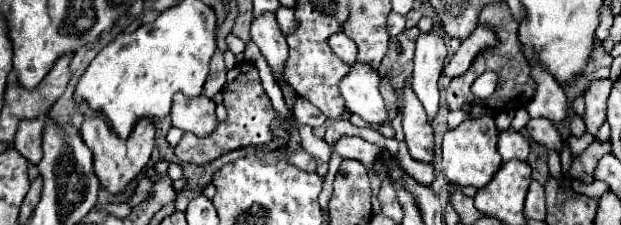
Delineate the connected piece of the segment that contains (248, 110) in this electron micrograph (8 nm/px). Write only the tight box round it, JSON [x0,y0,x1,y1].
[175,61,277,165]

